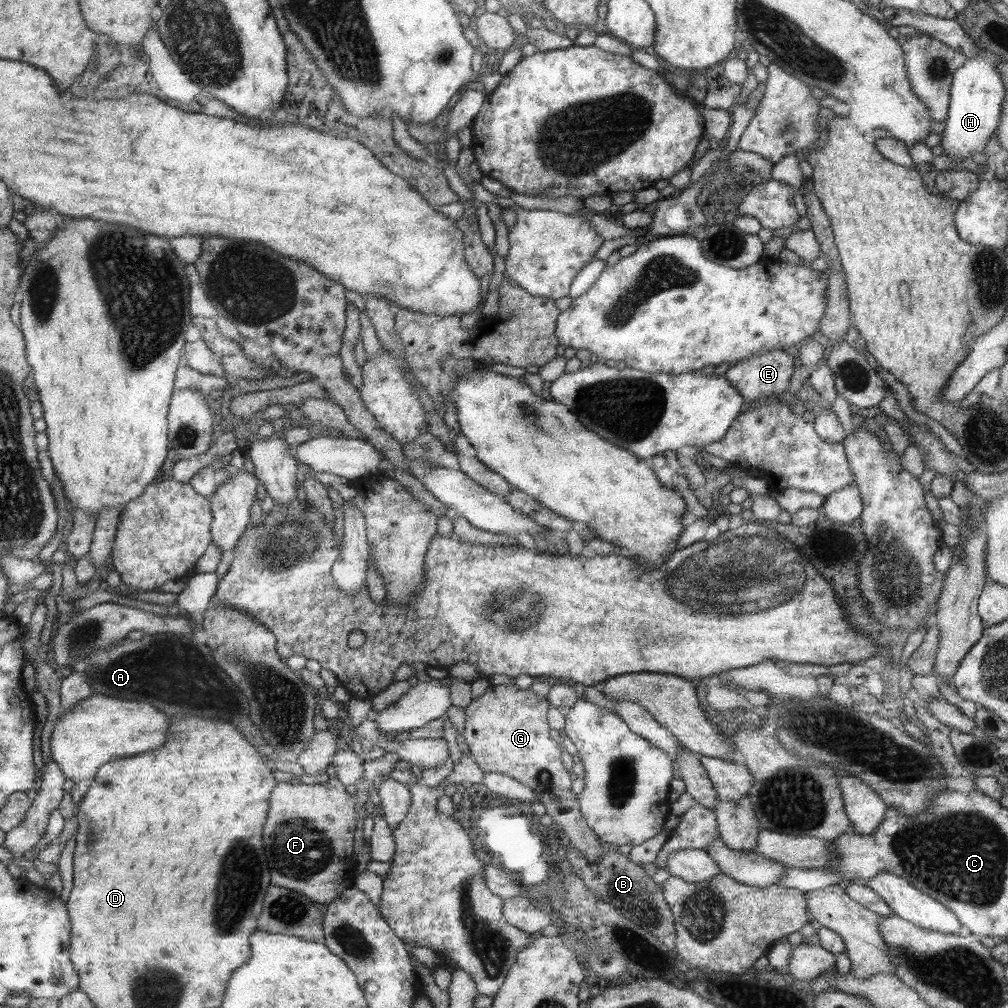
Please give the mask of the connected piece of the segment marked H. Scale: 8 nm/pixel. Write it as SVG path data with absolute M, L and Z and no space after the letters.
M980 48L978 54L967 58L964 65L953 73L948 114L939 142L943 154L951 160L963 160L970 158L974 152L981 153L996 132L1005 88L997 71L993 69L995 60L998 58L992 52Z

